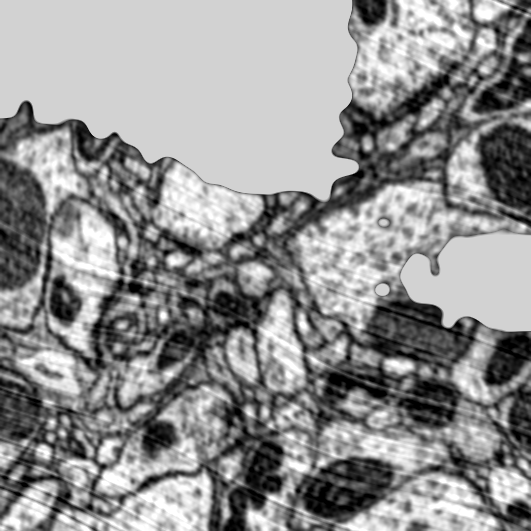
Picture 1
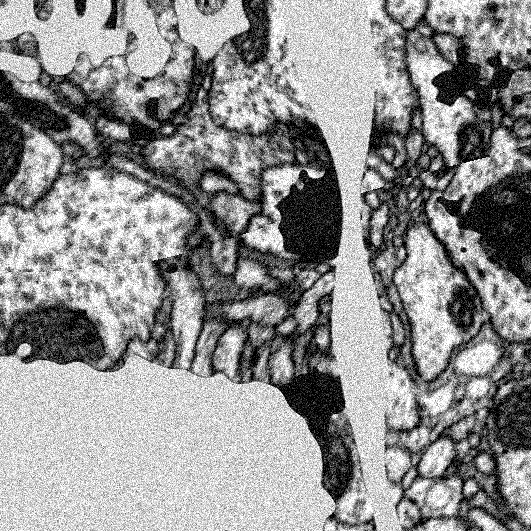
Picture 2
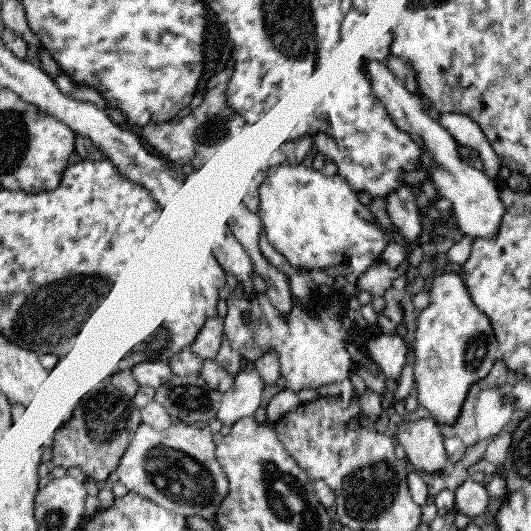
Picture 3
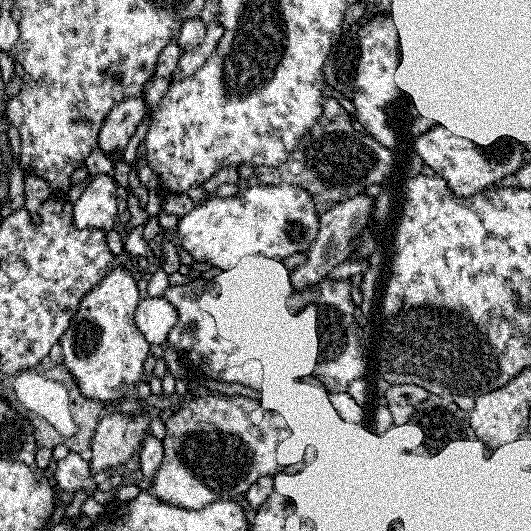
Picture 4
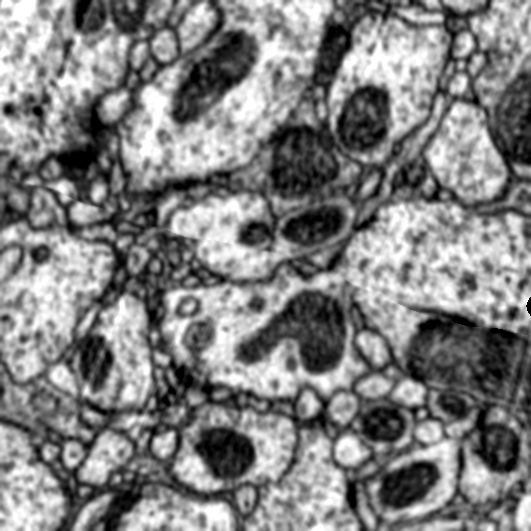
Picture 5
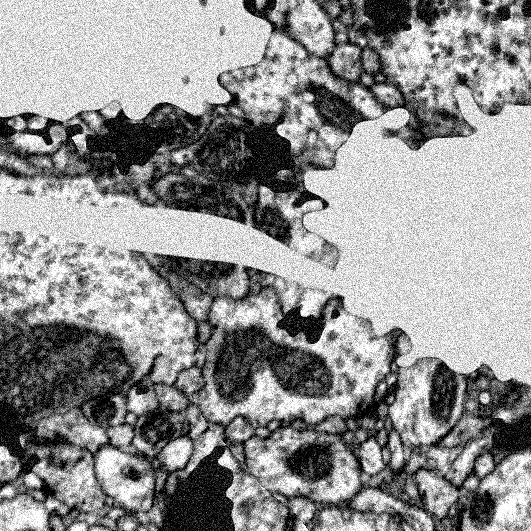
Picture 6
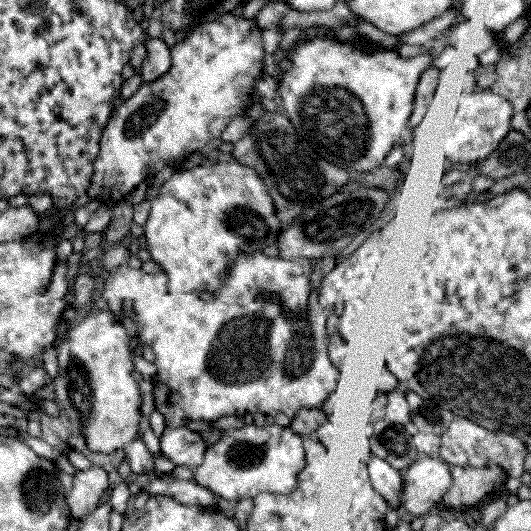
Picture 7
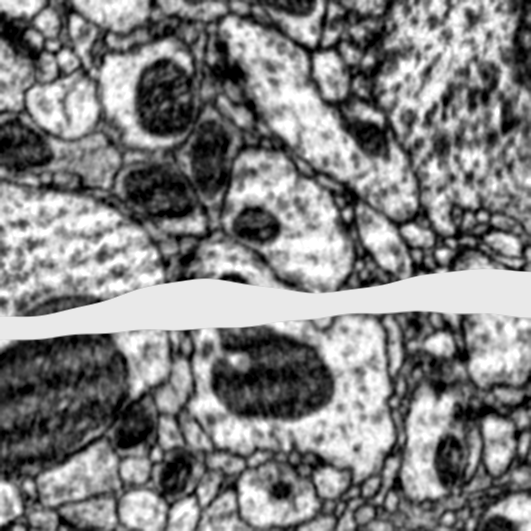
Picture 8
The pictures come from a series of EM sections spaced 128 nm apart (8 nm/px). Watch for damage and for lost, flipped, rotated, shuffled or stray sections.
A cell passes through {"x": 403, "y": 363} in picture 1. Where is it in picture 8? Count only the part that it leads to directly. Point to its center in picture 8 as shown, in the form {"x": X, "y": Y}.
{"x": 169, "y": 434}

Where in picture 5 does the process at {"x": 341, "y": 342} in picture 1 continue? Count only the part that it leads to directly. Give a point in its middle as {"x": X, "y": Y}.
{"x": 341, "y": 410}

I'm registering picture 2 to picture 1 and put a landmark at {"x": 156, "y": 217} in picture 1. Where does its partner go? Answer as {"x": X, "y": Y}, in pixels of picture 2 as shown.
{"x": 367, "y": 222}

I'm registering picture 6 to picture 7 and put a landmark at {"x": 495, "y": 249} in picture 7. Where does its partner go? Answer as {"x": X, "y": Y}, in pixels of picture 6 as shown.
{"x": 1, "y": 256}

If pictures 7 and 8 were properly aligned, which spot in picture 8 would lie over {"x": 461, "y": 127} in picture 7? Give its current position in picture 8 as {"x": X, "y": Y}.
{"x": 69, "y": 112}

